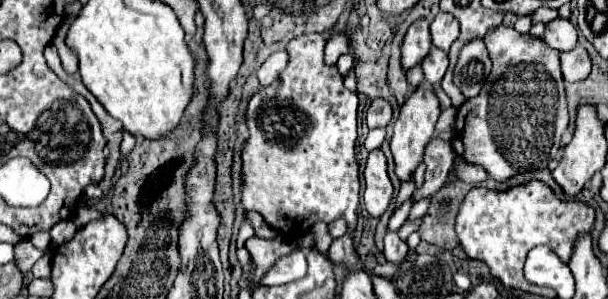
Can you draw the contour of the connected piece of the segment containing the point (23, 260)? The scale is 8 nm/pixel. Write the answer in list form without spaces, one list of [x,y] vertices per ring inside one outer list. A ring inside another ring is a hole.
[[[30,241],[16,245],[16,263],[24,273],[28,273],[32,269],[32,265],[38,261],[38,257],[44,257],[44,255],[50,255],[50,249],[40,251]]]

